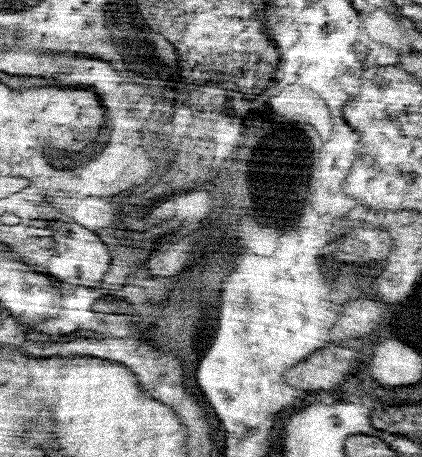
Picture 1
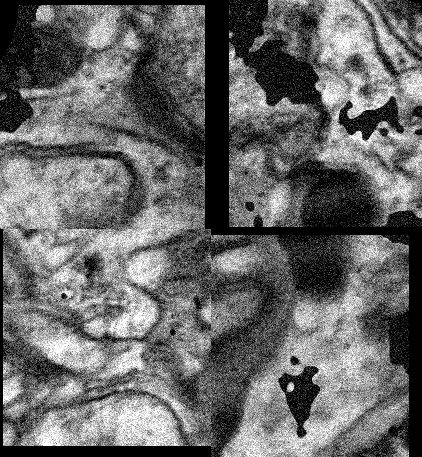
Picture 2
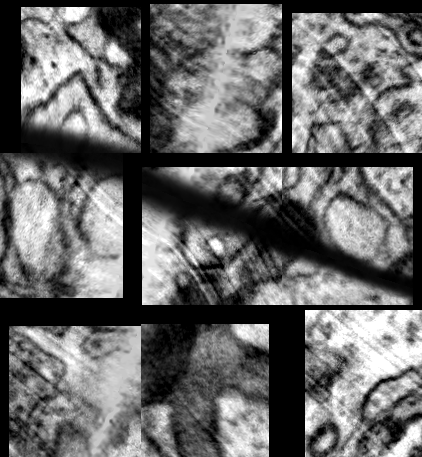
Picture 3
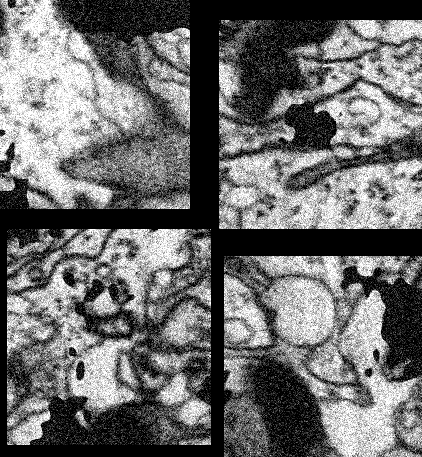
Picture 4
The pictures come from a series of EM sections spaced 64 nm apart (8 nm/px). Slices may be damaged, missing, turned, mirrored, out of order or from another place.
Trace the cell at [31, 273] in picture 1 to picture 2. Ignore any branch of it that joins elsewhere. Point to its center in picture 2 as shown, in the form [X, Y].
[64, 347]

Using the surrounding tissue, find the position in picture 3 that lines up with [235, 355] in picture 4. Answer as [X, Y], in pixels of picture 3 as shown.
[218, 278]

